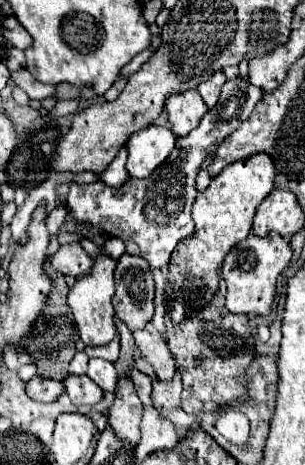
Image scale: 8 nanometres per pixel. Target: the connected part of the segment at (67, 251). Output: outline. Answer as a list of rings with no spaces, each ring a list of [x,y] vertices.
[[[76,242],[76,244],[66,244],[60,246],[58,252],[50,258],[50,264],[60,270],[64,276],[66,274],[74,274],[76,278],[82,276],[84,272],[88,272],[88,268],[92,268],[92,258],[84,252],[84,248]]]

